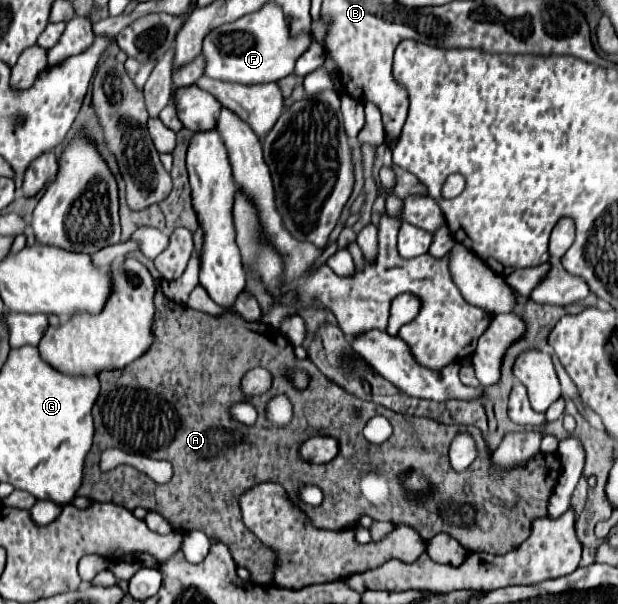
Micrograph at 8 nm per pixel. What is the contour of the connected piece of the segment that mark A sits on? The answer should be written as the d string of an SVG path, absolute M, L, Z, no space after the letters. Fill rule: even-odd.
M156 280L156 320L152 324L152 336L156 340L152 342L152 348L140 356L140 360L134 360L132 364L120 368L120 370L104 370L98 374L100 380L100 396L96 398L96 408L92 408L94 424L96 424L96 438L92 444L92 452L88 452L88 460L84 460L84 484L80 486L80 492L76 496L88 496L98 502L112 502L120 504L128 510L134 510L136 506L142 506L144 510L158 512L164 516L170 526L184 534L186 530L200 530L208 534L212 540L220 540L228 546L232 552L232 558L238 566L246 568L252 576L252 582L260 586L274 584L274 570L276 570L276 552L272 548L264 548L264 544L244 526L242 514L240 514L240 496L254 488L260 482L278 482L284 486L284 490L294 496L294 502L298 500L298 492L302 486L318 486L324 494L324 500L320 506L304 506L304 512L310 516L312 524L316 528L324 530L344 530L354 526L362 514L368 514L374 520L406 524L414 528L424 542L432 540L432 536L444 532L456 538L468 552L488 552L488 554L508 554L514 548L518 548L532 530L532 520L540 516L548 516L548 500L556 488L556 480L560 478L560 456L554 454L536 454L528 466L514 466L512 470L498 470L492 466L492 454L488 452L488 442L484 440L482 432L478 428L458 428L446 426L428 418L416 418L406 414L396 414L380 404L360 400L338 384L330 382L308 358L296 360L292 344L280 336L280 332L264 322L246 322L236 314L224 314L220 318L214 318L210 314L198 312L188 308L186 304L176 304L168 300L162 294L160 282ZM252 368L266 368L272 374L272 388L266 394L278 394L284 392L288 400L294 406L294 418L286 426L272 424L264 414L264 394L246 398L250 400L258 410L258 422L254 426L244 426L232 416L228 416L228 406L244 400L240 380L242 376ZM294 370L304 370L310 378L306 390L298 390L292 384L290 374ZM374 416L386 416L390 424L394 426L394 434L384 444L370 444L362 436L362 430L366 422ZM468 430L478 446L478 458L468 466L464 472L456 472L450 466L448 460L448 446L452 438L460 432ZM312 436L332 436L338 440L338 456L328 464L310 464L302 462L298 456L298 448L304 440ZM106 448L120 448L128 454L140 454L154 460L168 460L172 464L172 478L166 484L156 484L152 478L144 476L132 466L118 466L110 472L100 472L98 458L100 452ZM402 470L422 470L422 474L430 480L432 492L424 500L410 502L398 482L398 472ZM368 472L380 472L384 476L390 476L390 504L384 506L372 506L366 502L366 498L360 494L360 478Z

